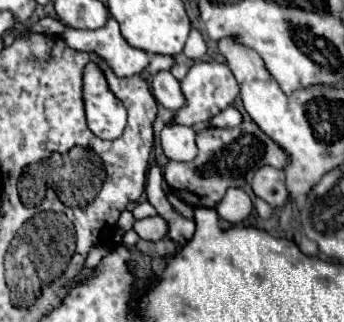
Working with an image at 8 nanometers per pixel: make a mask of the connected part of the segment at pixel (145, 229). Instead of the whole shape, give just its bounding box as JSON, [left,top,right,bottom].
[133,214,169,242]

